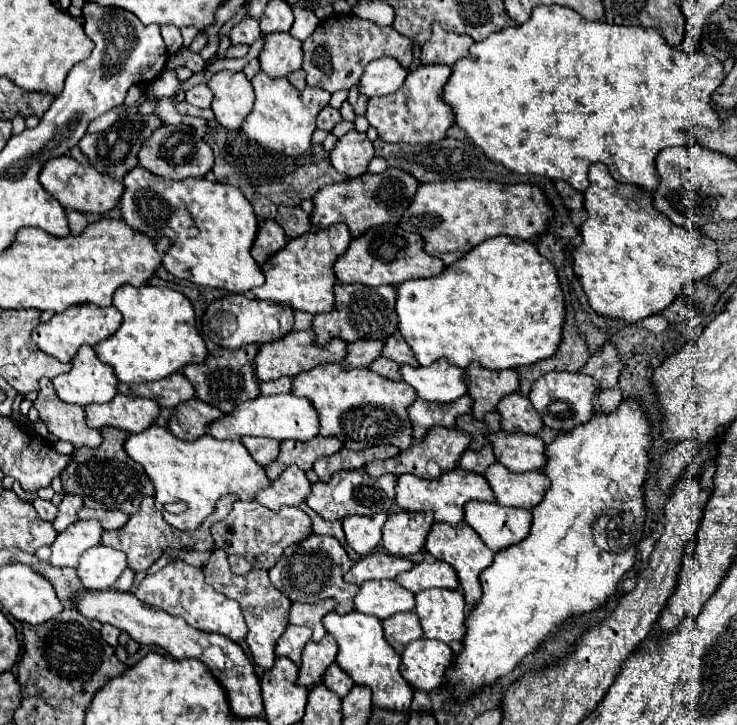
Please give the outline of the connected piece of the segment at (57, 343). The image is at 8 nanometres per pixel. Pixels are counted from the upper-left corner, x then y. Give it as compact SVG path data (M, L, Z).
M72 305L62 313L56 313L48 323L40 323L32 331L32 341L46 353L52 355L54 359L62 363L70 363L72 355L78 351L82 345L96 345L110 335L116 333L116 329L122 323L122 315L116 307L96 307L96 305Z

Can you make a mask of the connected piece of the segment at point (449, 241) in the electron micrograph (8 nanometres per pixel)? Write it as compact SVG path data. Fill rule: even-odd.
M460 179L418 185L400 225L424 239L424 251L428 255L450 265L478 243L496 235L536 239L546 231L550 217L552 209L538 185L500 185L494 181Z

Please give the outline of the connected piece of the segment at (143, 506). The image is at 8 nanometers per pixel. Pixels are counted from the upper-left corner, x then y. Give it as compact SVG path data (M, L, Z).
M144 497L142 503L140 503L138 513L134 513L134 515L126 521L124 527L120 527L120 529L116 529L116 531L104 531L104 533L102 533L102 543L104 543L106 547L112 547L112 549L118 549L118 551L126 553L128 567L138 573L138 571L146 571L168 547L177 550L193 548L197 551L212 552L215 543L209 531L210 526L211 523L209 520L206 520L203 522L202 527L192 532L180 531L174 529L174 527L168 527L168 523L164 523L162 513L160 513L160 511L156 509L156 505L154 505L154 499L152 499L152 497Z

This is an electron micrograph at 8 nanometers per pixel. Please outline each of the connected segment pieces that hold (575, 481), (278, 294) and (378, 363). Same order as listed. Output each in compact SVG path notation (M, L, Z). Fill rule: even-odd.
M620 403L614 413L596 413L594 419L562 433L546 447L544 473L550 479L550 489L544 499L532 509L534 523L530 535L500 553L496 553L490 567L480 573L482 599L466 617L464 651L456 657L454 667L446 673L448 683L456 685L456 695L464 697L472 691L494 683L498 677L510 673L522 657L532 653L550 633L558 631L570 617L598 609L614 591L618 579L634 565L636 545L622 553L610 553L594 543L592 523L608 511L628 511L634 515L636 529L642 531L646 517L642 483L648 471L648 449L652 445L650 423L642 411L636 411L632 403Z
M336 223L326 229L312 229L296 239L290 239L286 247L270 255L268 261L262 265L262 273L266 281L264 285L252 289L252 295L256 299L274 301L312 315L332 311L332 303L334 303L332 287L336 283L334 261L348 249L350 241L352 237L348 227L344 227L344 223Z
M378 357L378 359L374 359L374 361L368 365L368 369L374 371L374 373L378 373L378 375L382 375L382 377L386 377L386 379L400 381L400 373L398 373L400 365L396 365L396 363L390 361L390 359Z

